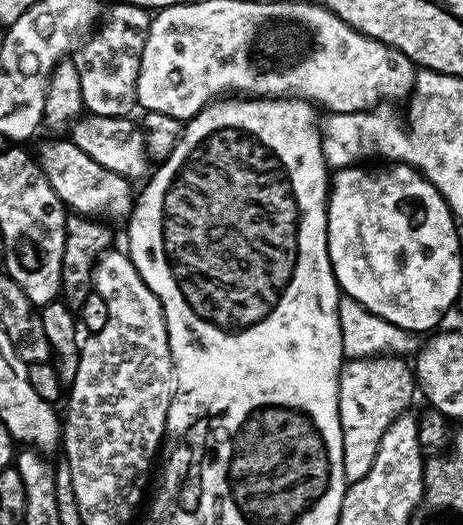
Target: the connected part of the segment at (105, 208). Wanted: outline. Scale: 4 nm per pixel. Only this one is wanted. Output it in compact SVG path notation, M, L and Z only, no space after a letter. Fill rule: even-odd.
M73 139L44 141L38 152L36 151L36 159L44 170L52 190L56 190L56 194L71 213L105 218L107 221L125 221L133 213L136 192L135 189L130 189L133 188L131 181L100 166L100 162L88 158L88 154L84 154L84 150L80 150L80 146L76 146Z

